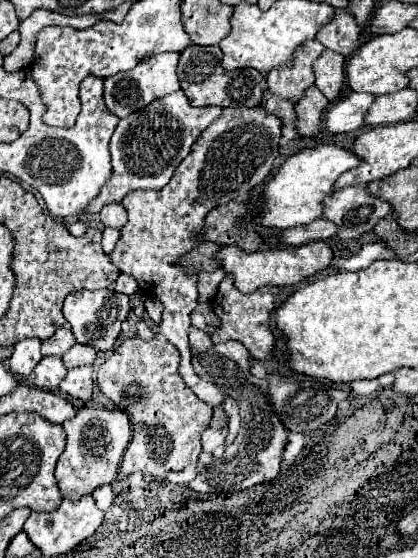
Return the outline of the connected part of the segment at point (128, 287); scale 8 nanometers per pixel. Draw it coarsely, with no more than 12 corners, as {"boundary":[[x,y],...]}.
{"boundary":[[119,275],[115,291],[133,295],[137,281],[129,275]]}

